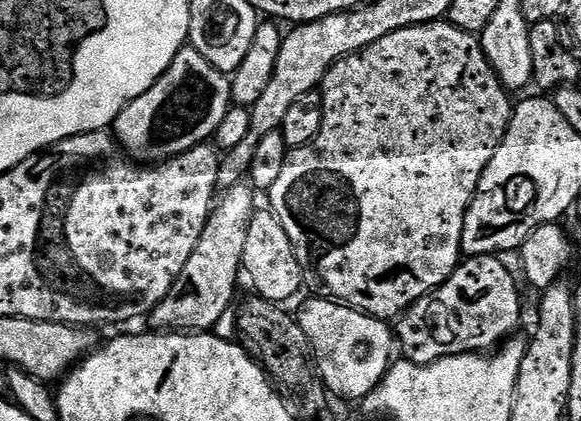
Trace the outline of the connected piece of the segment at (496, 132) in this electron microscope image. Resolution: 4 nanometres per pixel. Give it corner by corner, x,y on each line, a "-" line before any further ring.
446,19
429,21
416,27
404,27
404,31
392,31
392,35
384,35
384,39
372,43
367,49
362,49
343,61
337,61
326,72
320,92
324,123
320,123
320,131
314,141
287,152
284,168
275,185
268,190
269,208
280,219
284,231
288,231
288,239
292,239
292,247
302,268
305,284
309,288
311,285
317,296
340,301
369,317
390,323
412,308
421,297
440,288
463,260
462,236
466,212
488,163
492,163
492,155
496,155
496,147
500,147
506,128
510,125
511,94
502,88
501,81
494,74
494,68
490,66
482,50
481,40
473,33
456,28

